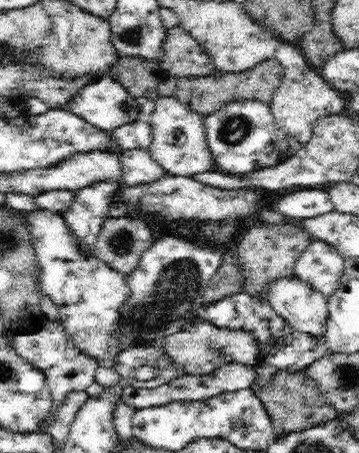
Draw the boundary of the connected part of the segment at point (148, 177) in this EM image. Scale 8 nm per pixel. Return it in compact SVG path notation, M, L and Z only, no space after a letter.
M126 149L118 153L122 163L123 186L148 184L168 175L151 157L148 149Z

